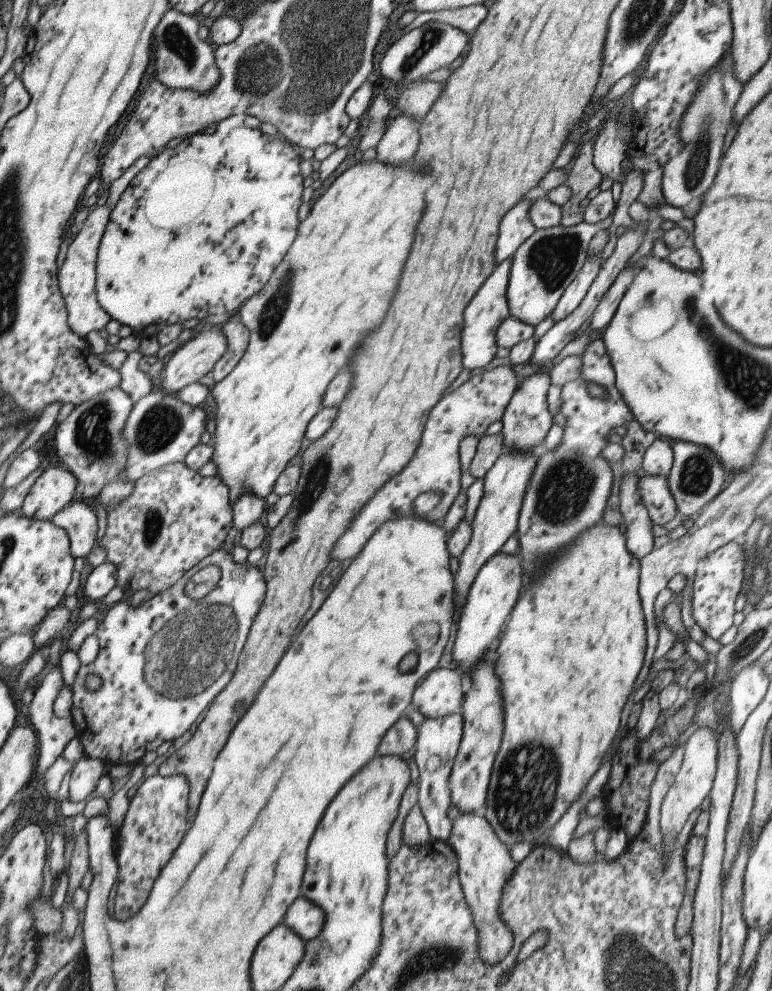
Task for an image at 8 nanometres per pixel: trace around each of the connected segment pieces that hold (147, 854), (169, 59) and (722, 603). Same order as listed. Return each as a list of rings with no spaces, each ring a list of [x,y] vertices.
[[[155,774],[137,784],[136,792],[129,801],[125,818],[119,830],[113,834],[115,840],[114,859],[118,868],[117,890],[113,900],[113,918],[125,920],[137,912],[145,902],[147,892],[161,870],[161,864],[169,860],[177,844],[187,830],[187,790],[184,776],[163,777]]]
[[[167,10],[161,22],[153,28],[153,66],[157,80],[165,88],[207,94],[219,82],[219,70],[213,56],[214,45],[207,38],[199,40],[199,27],[193,16]]]
[[[733,541],[727,542],[711,552],[707,558],[697,562],[693,582],[691,582],[690,609],[693,622],[709,638],[717,640],[733,623],[733,602],[744,578],[745,554],[741,546]]]

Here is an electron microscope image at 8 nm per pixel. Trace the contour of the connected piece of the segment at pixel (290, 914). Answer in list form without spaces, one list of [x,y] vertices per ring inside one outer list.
[[[305,898],[293,900],[293,904],[287,908],[281,924],[285,924],[289,930],[293,930],[303,941],[317,938],[321,926],[323,926],[323,912],[319,908],[313,908]]]

